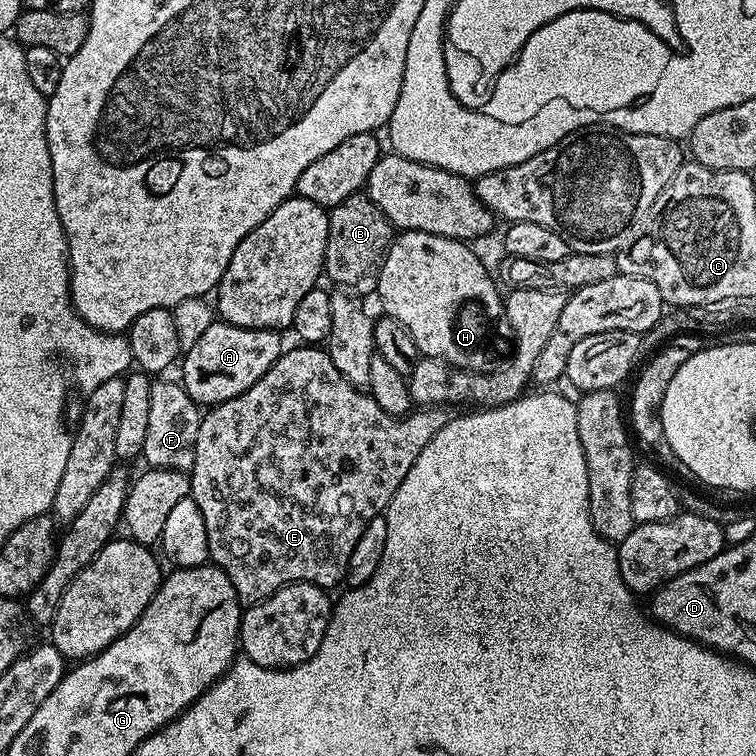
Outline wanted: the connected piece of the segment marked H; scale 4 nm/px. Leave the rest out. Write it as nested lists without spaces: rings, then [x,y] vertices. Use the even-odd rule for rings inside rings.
[[[401,231],[388,245],[383,261],[380,265],[380,277],[376,283],[375,295],[380,296],[380,304],[384,307],[383,311],[402,322],[406,330],[410,330],[410,338],[414,338],[414,346],[418,346],[421,357],[430,360],[445,360],[451,364],[453,369],[465,372],[492,372],[501,363],[502,358],[507,357],[514,347],[514,337],[512,328],[508,324],[508,318],[504,314],[504,296],[496,289],[494,281],[488,277],[488,268],[476,257],[475,247],[469,246],[463,240],[451,240],[442,238],[438,234],[426,234],[425,232],[405,232]]]

